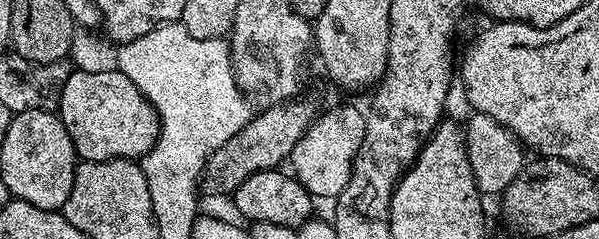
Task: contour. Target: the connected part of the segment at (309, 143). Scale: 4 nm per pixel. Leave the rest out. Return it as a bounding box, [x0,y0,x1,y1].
[291,106,365,199]

